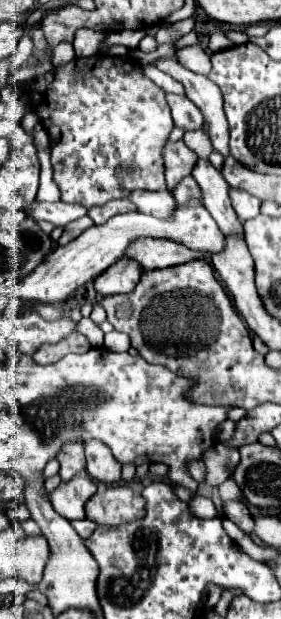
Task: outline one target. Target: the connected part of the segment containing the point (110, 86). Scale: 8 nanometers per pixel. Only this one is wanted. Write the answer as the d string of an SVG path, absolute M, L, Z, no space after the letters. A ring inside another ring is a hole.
M88 57L88 59L76 59L68 65L56 67L52 71L48 71L46 75L40 75L36 79L32 79L28 83L30 89L30 107L36 111L36 115L40 117L40 123L46 127L48 135L50 135L50 147L52 147L52 169L54 169L54 181L62 193L62 201L64 203L78 203L84 207L92 207L92 205L104 205L106 201L112 199L120 199L126 197L132 189L146 189L146 191L162 191L166 189L166 181L164 181L164 163L162 163L162 147L164 141L168 141L168 135L174 127L174 121L168 113L168 103L164 101L164 91L160 87L156 87L148 77L142 75L140 63L132 57Z

